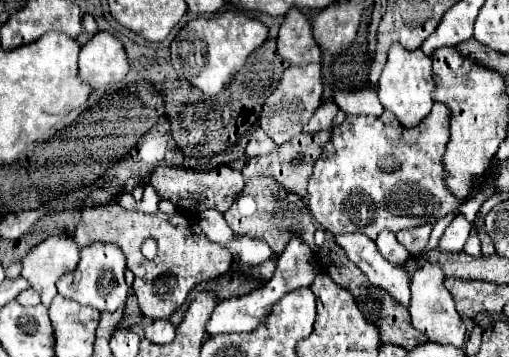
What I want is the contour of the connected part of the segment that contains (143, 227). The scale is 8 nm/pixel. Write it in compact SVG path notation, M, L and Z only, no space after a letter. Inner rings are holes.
M114 202L104 206L92 206L82 210L82 218L72 238L80 248L92 242L120 246L122 254L126 256L128 268L134 272L132 288L138 296L138 306L148 318L168 318L176 308L184 304L188 292L196 284L204 280L214 280L228 272L232 266L230 252L204 236L198 226L198 217L192 213L142 214L138 210L126 210ZM144 238L154 238L158 242L158 254L154 260L146 260L140 254L140 244Z

